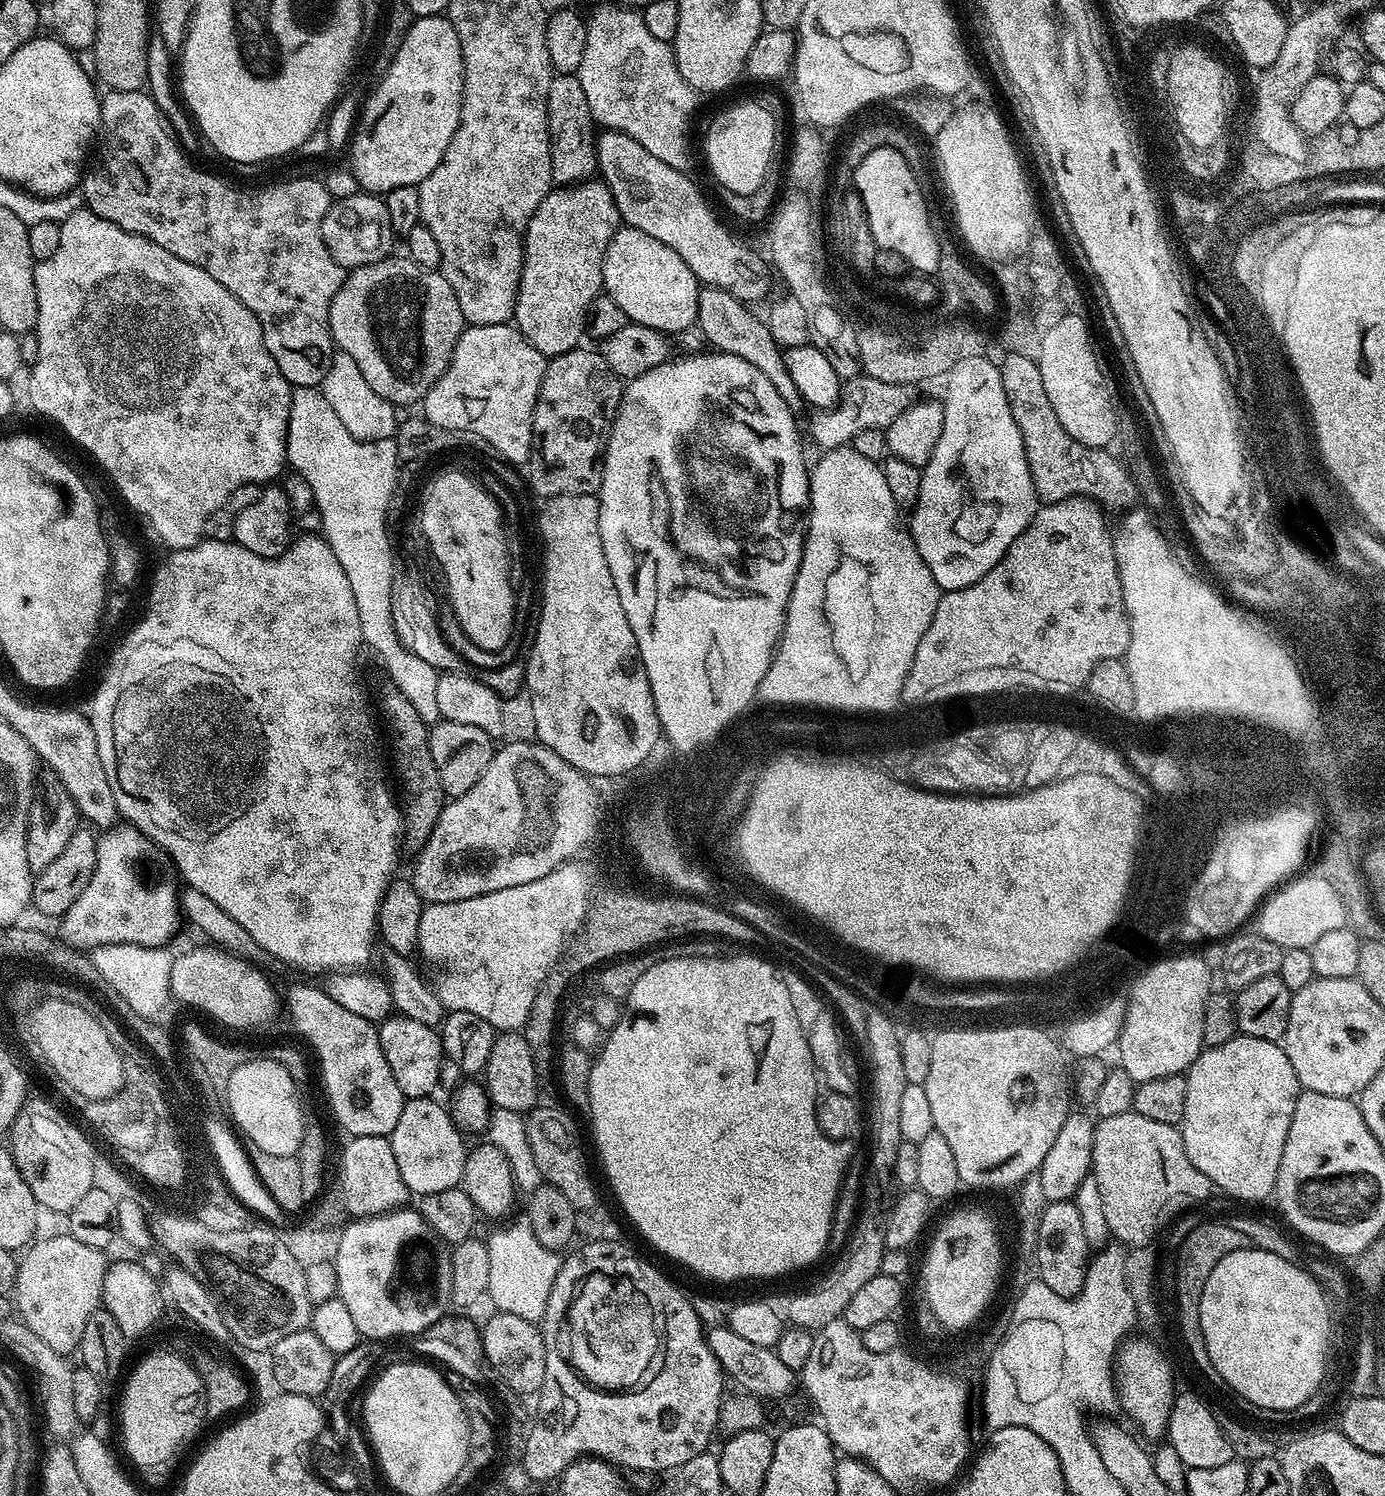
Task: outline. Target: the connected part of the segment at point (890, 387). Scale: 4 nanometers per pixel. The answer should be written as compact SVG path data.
M863 374L845 379L839 402L833 408L822 408L811 413L813 416L808 420L808 432L820 450L851 445L852 440L862 430L869 430L871 427L887 430L890 422L894 422L894 418L898 418L902 410L914 403L912 392L913 389L909 385L878 382L878 378Z

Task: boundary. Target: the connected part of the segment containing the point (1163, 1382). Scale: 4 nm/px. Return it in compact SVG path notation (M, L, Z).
M1148 1338L1125 1339L1114 1361L1114 1381L1119 1407L1150 1439L1159 1441L1168 1431L1168 1419L1178 1388L1172 1385L1172 1368L1168 1360Z

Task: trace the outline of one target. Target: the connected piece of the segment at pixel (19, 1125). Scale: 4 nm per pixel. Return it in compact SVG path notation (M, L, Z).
M29 1099L21 1108L10 1129L10 1151L14 1162L18 1166L18 1174L30 1186L30 1194L34 1194L37 1205L41 1209L49 1208L52 1212L67 1214L86 1195L93 1182L93 1169L96 1156L92 1152L92 1144L51 1104L48 1100Z

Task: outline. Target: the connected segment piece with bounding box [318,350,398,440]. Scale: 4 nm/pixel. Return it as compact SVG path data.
M336 350L333 351L330 370L326 370L326 378L318 386L324 393L326 402L338 414L342 426L350 430L350 434L359 440L390 440L397 433L398 412L397 405L386 402L382 394L374 394L374 389L368 385L366 378L362 378L362 370L354 363L350 354Z

